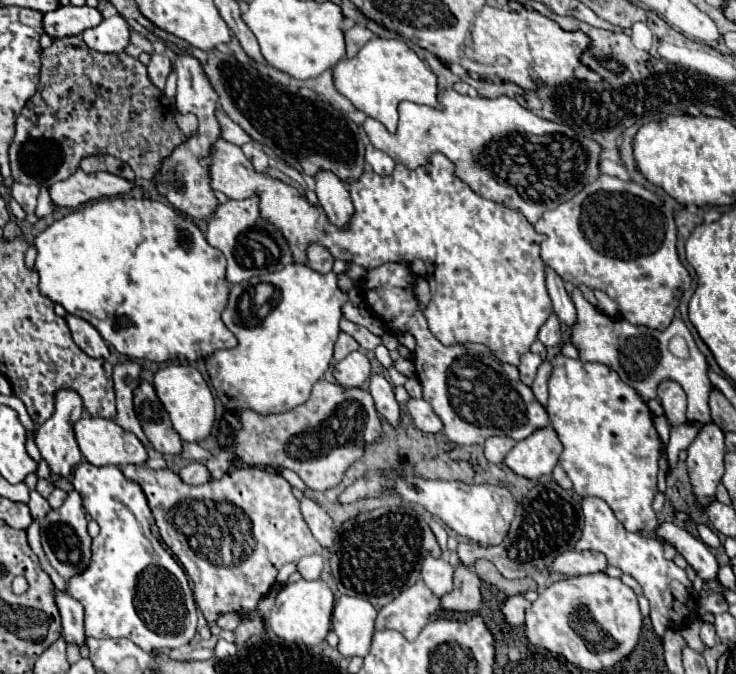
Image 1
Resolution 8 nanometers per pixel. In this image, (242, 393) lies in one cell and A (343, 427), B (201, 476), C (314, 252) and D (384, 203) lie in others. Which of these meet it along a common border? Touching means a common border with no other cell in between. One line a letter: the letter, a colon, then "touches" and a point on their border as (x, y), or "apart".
A: touches (282, 411)
B: apart
C: touches (318, 271)
D: touches (299, 263)

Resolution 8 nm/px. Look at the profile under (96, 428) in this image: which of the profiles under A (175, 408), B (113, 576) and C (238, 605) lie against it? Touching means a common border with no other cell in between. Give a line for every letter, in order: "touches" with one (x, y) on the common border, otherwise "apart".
A: apart
B: touches (102, 465)
C: touches (134, 464)

